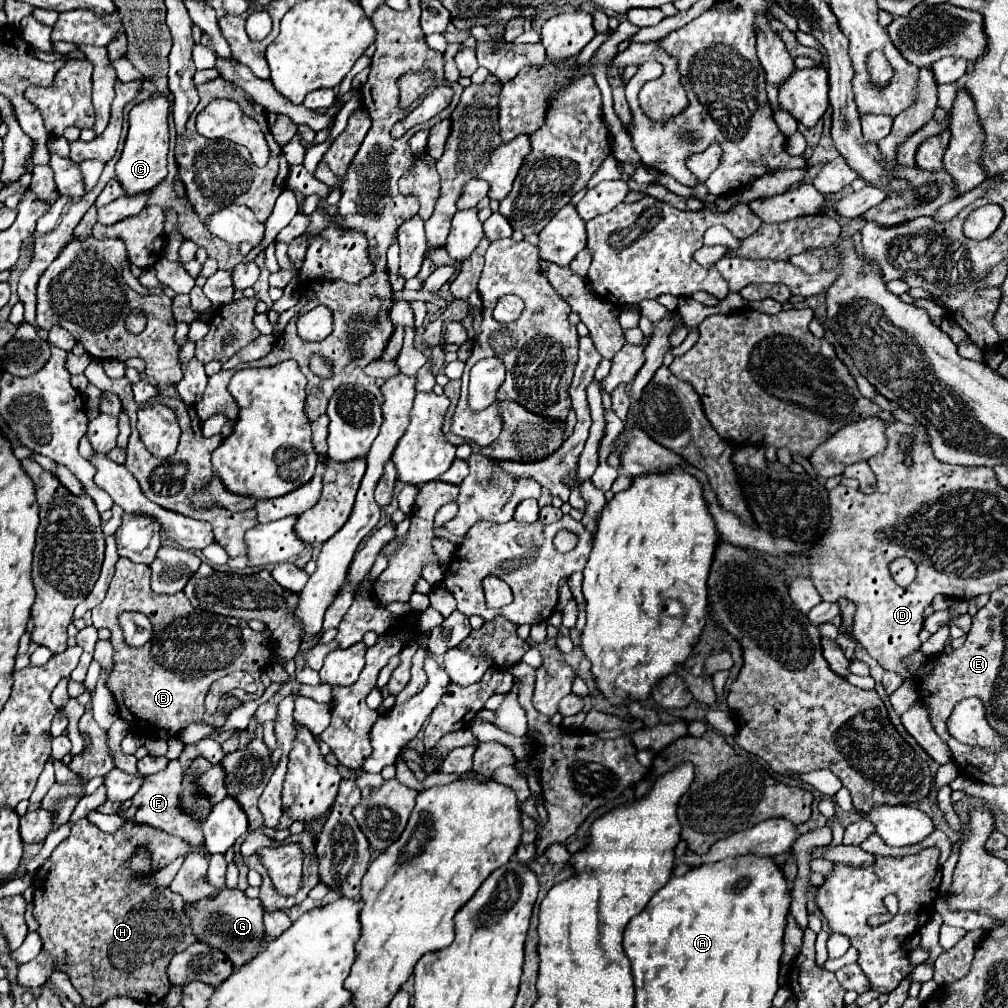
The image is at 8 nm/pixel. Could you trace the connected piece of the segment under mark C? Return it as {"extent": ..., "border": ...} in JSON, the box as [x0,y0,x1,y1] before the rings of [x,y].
{"extent":[115,95,169,197],"border":[[[153,95],[149,101],[135,105],[129,113],[129,135],[121,159],[115,165],[115,179],[119,181],[125,195],[133,197],[139,193],[153,191],[167,177],[167,151],[169,151],[169,101],[165,95]]]}

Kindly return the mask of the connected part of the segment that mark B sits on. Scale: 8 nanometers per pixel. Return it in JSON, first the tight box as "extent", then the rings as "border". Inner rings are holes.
{"extent":[91,559,273,741],"border":[[[119,559],[105,601],[91,611],[93,625],[107,627],[113,633],[111,643],[115,647],[115,669],[107,681],[107,689],[119,707],[119,715],[129,723],[131,733],[145,739],[161,737],[169,741],[171,737],[179,737],[189,723],[223,727],[225,717],[215,717],[205,711],[205,695],[211,683],[225,677],[225,671],[233,673],[239,669],[259,679],[263,663],[269,663],[273,655],[271,633],[255,633],[249,629],[245,619],[201,613],[187,603],[185,593],[153,593],[149,579],[151,571],[147,565]],[[127,605],[131,605],[131,611],[147,615],[153,625],[151,639],[137,649],[125,645],[117,621],[117,615],[127,611]]]}

